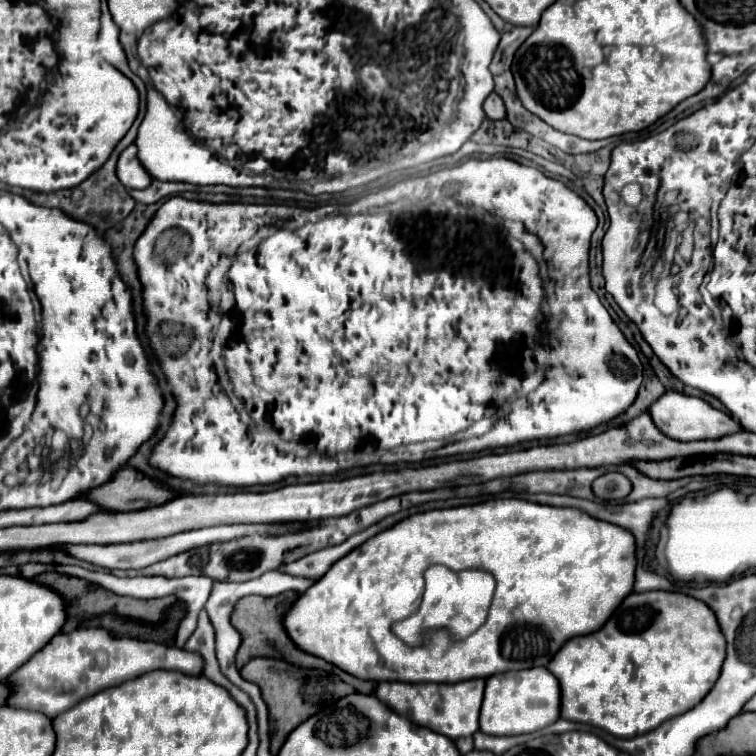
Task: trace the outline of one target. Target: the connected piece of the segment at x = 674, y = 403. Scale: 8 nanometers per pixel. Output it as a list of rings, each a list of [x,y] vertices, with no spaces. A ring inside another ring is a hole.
[[[675,390],[663,392],[649,408],[647,408],[653,424],[659,432],[673,440],[693,440],[693,438],[721,438],[721,434],[733,434],[739,430],[739,424],[725,412],[711,408],[705,400],[695,396],[685,396]]]

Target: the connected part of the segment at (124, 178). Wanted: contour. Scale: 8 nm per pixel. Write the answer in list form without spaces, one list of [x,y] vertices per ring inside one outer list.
[[[129,146],[121,152],[117,160],[117,178],[125,188],[145,188],[149,186],[151,178],[137,160],[137,148]]]

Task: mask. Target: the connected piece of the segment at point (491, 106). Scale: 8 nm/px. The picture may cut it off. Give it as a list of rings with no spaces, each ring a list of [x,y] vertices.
[[[495,92],[485,100],[485,114],[491,120],[503,120],[503,118],[507,118],[505,104],[503,104],[503,100]]]

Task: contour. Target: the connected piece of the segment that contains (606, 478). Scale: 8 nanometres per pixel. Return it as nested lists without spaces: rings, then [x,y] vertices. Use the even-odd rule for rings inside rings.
[[[607,472],[593,482],[593,492],[601,500],[621,500],[621,498],[629,496],[631,488],[633,486],[631,486],[629,478],[625,478],[619,472]]]

